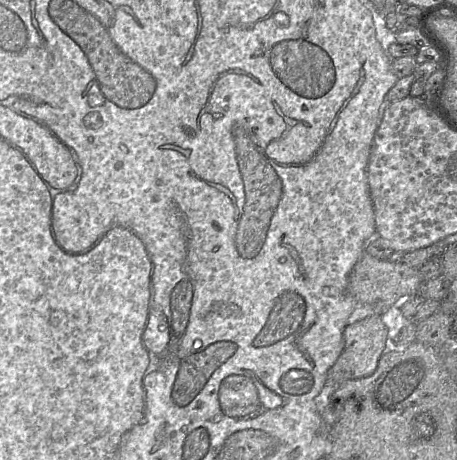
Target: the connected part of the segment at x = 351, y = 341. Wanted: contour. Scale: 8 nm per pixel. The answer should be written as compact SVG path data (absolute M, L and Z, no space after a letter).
M372 314L344 329L344 349L327 373L326 391L333 391L348 380L370 376L377 368L382 354L387 349L387 328L380 314Z

